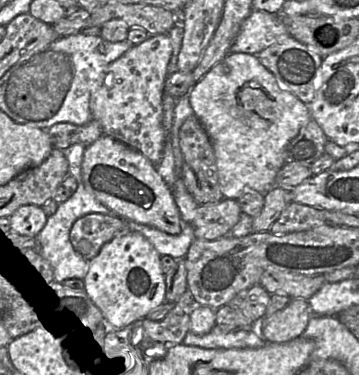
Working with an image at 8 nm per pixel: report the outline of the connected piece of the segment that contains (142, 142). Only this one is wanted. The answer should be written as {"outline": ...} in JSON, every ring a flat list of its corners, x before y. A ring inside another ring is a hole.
{"outline":[[150,35,106,67,90,97,92,118,99,122,103,135,139,151,154,165,160,162,166,142,163,89,171,56,168,35]]}

